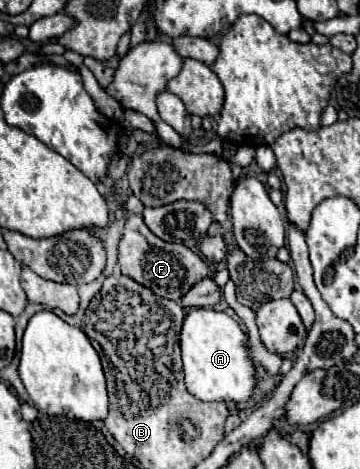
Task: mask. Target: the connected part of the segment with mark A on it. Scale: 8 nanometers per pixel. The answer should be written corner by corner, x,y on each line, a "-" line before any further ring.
192,308
180,332
184,380
190,394
204,402
246,402
254,388
254,364
248,360
242,326
224,312
212,308

